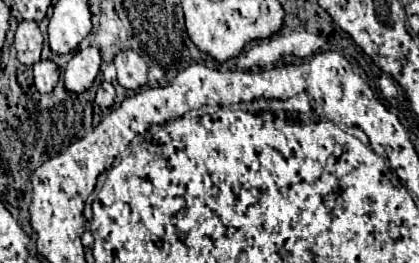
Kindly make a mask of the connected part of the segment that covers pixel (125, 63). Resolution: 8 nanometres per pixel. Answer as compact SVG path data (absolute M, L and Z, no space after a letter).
M123 49L113 63L117 69L117 83L121 87L135 91L147 83L147 63L135 51Z

